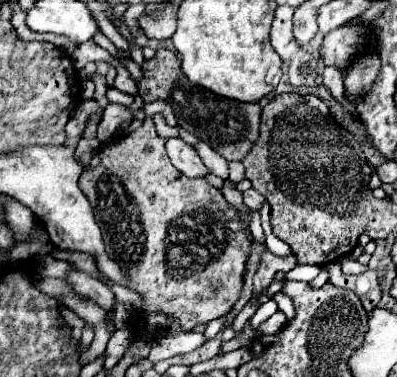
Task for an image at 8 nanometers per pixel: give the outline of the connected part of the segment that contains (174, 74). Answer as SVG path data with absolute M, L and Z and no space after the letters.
M160 49L150 61L142 63L142 79L138 81L138 95L144 103L156 99L168 101L174 109L178 125L186 125L198 139L204 139L216 153L226 161L242 161L260 135L260 105L258 103L238 103L226 97L218 97L204 87L198 87L182 77L180 61L172 51Z

